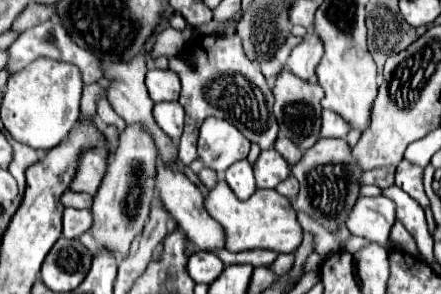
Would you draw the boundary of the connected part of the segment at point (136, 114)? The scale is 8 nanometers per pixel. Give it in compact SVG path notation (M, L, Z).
M138 53L138 55L136 55L134 59L130 59L128 63L104 63L104 77L112 81L110 89L106 91L108 101L110 101L112 109L126 121L126 125L142 125L142 127L150 133L150 137L154 139L154 145L156 145L156 149L158 149L158 157L160 157L160 161L162 161L166 167L170 167L172 171L184 173L184 175L186 175L194 185L198 185L198 187L202 189L202 193L206 195L208 191L206 191L206 187L202 185L202 181L198 179L198 175L196 175L190 167L178 163L178 151L176 151L172 139L166 137L166 133L156 125L156 121L154 121L154 117L152 117L154 101L150 99L150 95L148 95L148 91L146 91L146 85L144 85L144 75L146 75L148 71L148 61L146 61L146 59L148 59L146 53Z

